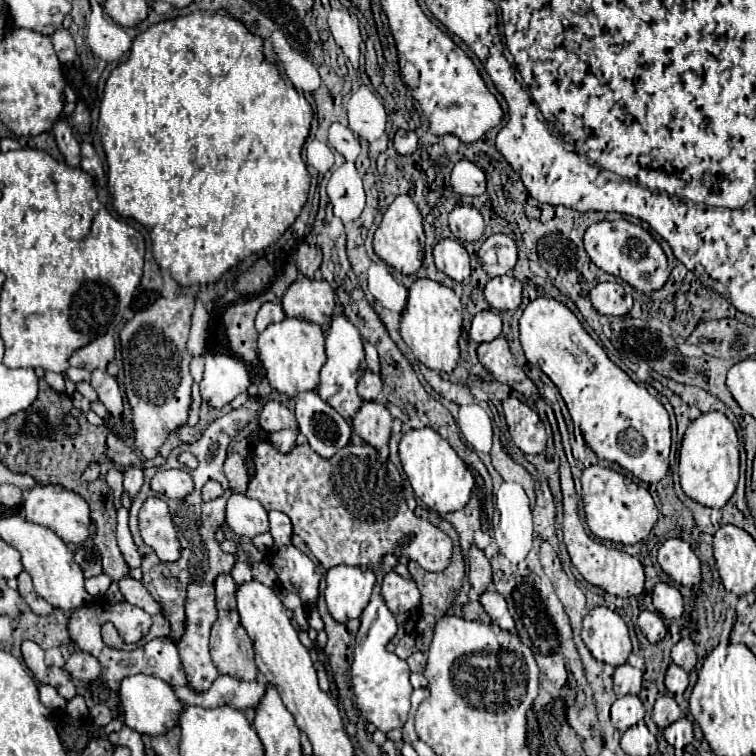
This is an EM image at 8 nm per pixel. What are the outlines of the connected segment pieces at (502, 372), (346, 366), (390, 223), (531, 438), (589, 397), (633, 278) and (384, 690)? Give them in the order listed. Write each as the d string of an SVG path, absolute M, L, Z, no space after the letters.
M498 337L488 343L480 343L478 345L478 359L480 359L482 367L496 381L510 385L514 391L518 391L526 399L532 399L532 395L538 391L536 385L528 379L528 375L514 363L508 341L504 337Z
M336 313L332 317L332 323L330 323L330 329L326 333L326 355L328 355L328 361L320 373L320 385L318 385L318 393L320 397L330 403L346 421L350 421L356 411L360 409L362 405L362 399L356 391L356 385L358 385L358 379L360 375L364 373L364 347L362 347L362 337L358 333L358 329L342 315L342 313Z
M398 195L394 203L384 213L376 233L374 233L374 251L380 259L384 259L390 267L400 271L402 275L412 275L422 265L422 245L424 245L424 229L422 215L410 195Z
M512 395L504 401L504 415L516 447L520 447L526 455L536 455L546 449L544 423L538 419L536 411Z
M538 297L524 307L520 317L520 343L526 359L538 365L558 387L572 419L578 423L584 441L598 455L598 459L618 463L622 469L630 471L646 483L658 483L666 477L670 461L670 419L664 405L650 395L642 385L634 383L618 365L614 365L604 349L586 333L578 317L554 297Z
M604 219L590 225L584 233L584 247L596 267L624 279L628 285L632 285L640 293L652 293L656 289L662 289L670 277L668 259L660 243L646 229L626 219L616 219L616 221Z
M374 593L360 617L360 629L356 633L356 647L354 647L350 677L352 677L352 689L356 695L356 705L360 713L364 715L366 721L374 723L384 733L396 727L402 727L406 723L408 711L410 711L410 695L412 695L412 685L408 681L408 675L410 675L408 663L398 655L390 655L386 651L386 645L394 635L396 635L394 615L384 605L384 599L380 597L380 593Z

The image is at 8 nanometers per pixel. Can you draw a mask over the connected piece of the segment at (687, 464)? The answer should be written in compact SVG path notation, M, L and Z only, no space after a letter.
M720 411L702 413L696 421L688 425L680 447L678 471L680 471L682 491L690 499L714 509L724 507L728 499L734 495L734 489L738 483L738 469L740 469L738 437L736 437L734 425L728 421L724 413Z

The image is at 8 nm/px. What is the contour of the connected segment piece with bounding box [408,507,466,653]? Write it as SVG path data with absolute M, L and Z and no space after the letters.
M420 507L418 513L420 513L422 517L426 517L428 521L432 521L434 525L438 525L442 531L446 531L446 533L450 535L452 543L454 543L452 563L450 563L444 571L440 571L440 573L424 571L424 569L420 569L414 561L410 561L410 565L408 565L408 569L410 569L410 573L412 573L412 579L416 581L420 593L422 593L422 599L420 599L420 621L416 623L412 635L414 635L414 639L416 639L416 647L418 647L420 651L426 653L426 649L428 649L428 645L430 645L430 641L432 641L432 633L434 633L434 625L436 625L436 621L438 621L440 617L446 615L446 611L450 609L454 597L458 595L456 591L460 591L460 587L462 587L462 579L464 579L464 575L466 575L466 565L464 565L464 555L462 555L462 549L460 549L460 541L458 541L458 533L456 533L456 529L454 529L448 521L444 521L444 519L442 519L436 511L432 511L432 509Z

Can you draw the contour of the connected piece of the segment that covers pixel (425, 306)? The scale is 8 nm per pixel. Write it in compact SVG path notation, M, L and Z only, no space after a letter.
M416 279L408 291L406 307L400 315L400 335L412 349L414 357L426 367L442 373L452 371L460 359L458 337L462 333L462 303L460 297L446 285L432 279Z

